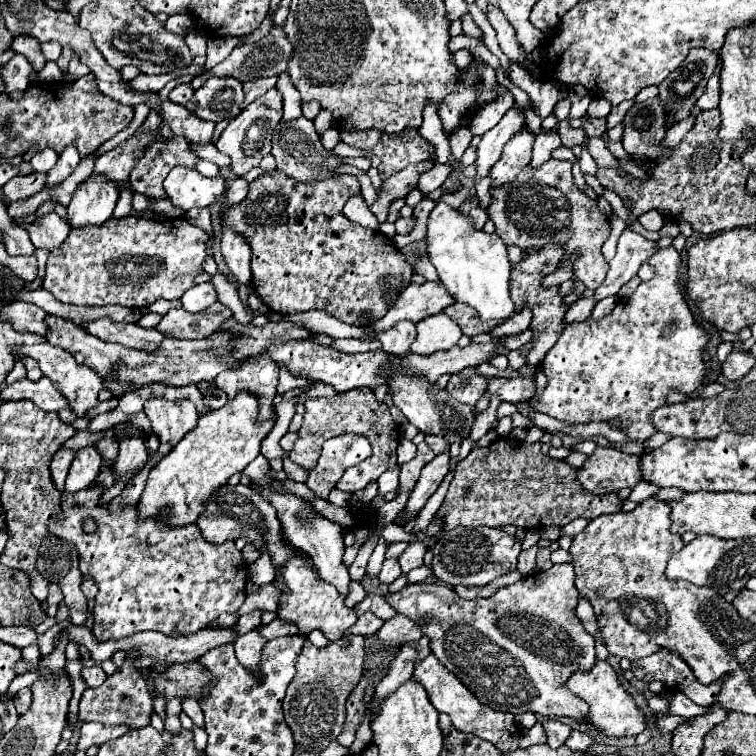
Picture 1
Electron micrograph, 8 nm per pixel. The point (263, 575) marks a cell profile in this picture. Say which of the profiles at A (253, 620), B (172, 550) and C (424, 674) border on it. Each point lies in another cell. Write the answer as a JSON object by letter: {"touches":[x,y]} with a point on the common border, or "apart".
{"A":"apart","B":{"touches":[248,573]},"C":"apart"}

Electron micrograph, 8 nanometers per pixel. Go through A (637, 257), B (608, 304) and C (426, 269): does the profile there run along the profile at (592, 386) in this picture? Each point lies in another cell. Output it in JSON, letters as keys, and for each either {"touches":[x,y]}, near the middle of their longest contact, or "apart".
{"A":{"touches":[653,254]},"B":{"touches":[607,314]},"C":"apart"}

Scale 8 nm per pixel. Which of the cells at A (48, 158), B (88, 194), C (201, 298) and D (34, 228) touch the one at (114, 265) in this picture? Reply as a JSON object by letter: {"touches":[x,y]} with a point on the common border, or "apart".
{"A":"apart","B":{"touches":[92,226]},"C":{"touches":[188,289]},"D":{"touches":[65,240]}}

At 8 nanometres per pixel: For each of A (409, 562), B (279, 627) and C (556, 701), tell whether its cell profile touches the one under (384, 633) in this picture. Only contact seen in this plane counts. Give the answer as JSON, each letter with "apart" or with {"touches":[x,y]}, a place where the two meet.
{"A":"apart","B":"apart","C":{"touches":[412,620]}}

